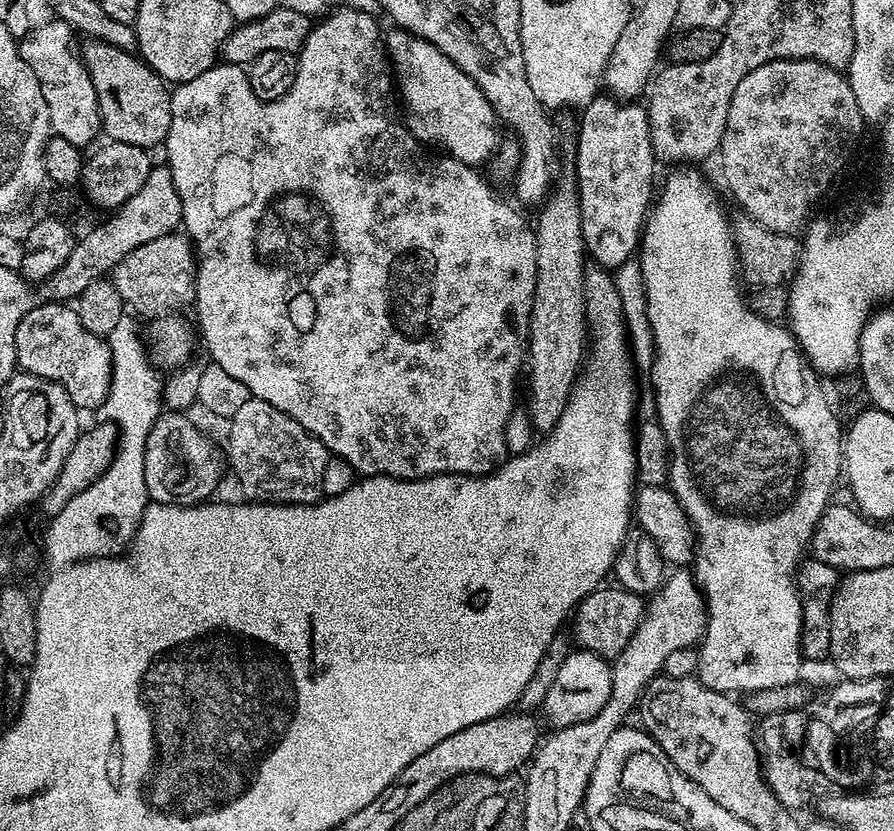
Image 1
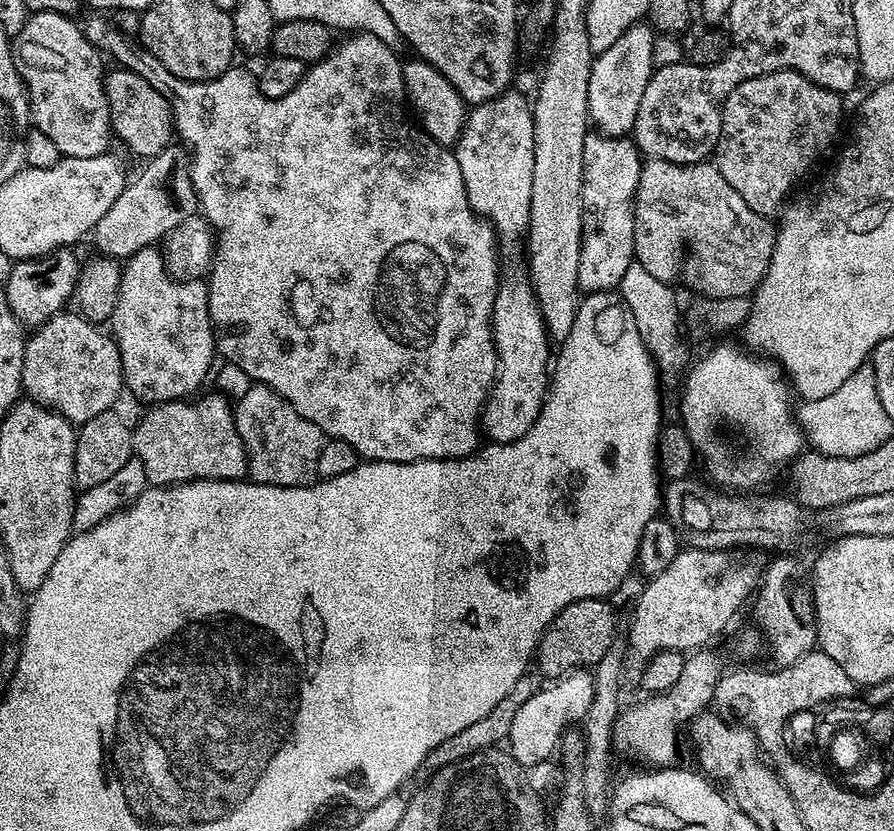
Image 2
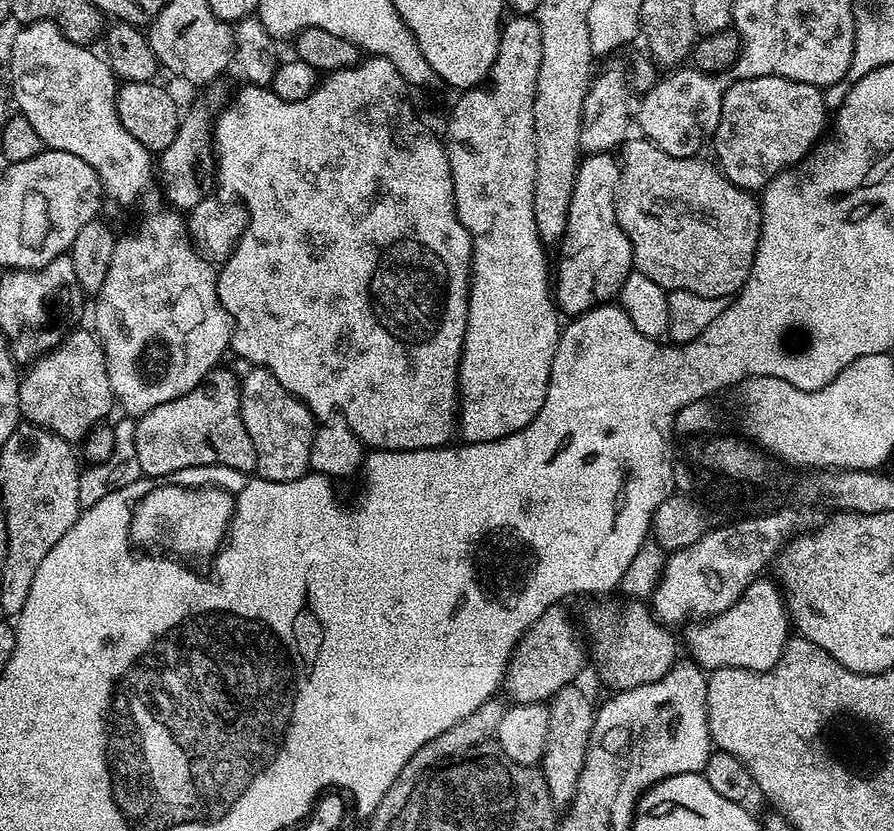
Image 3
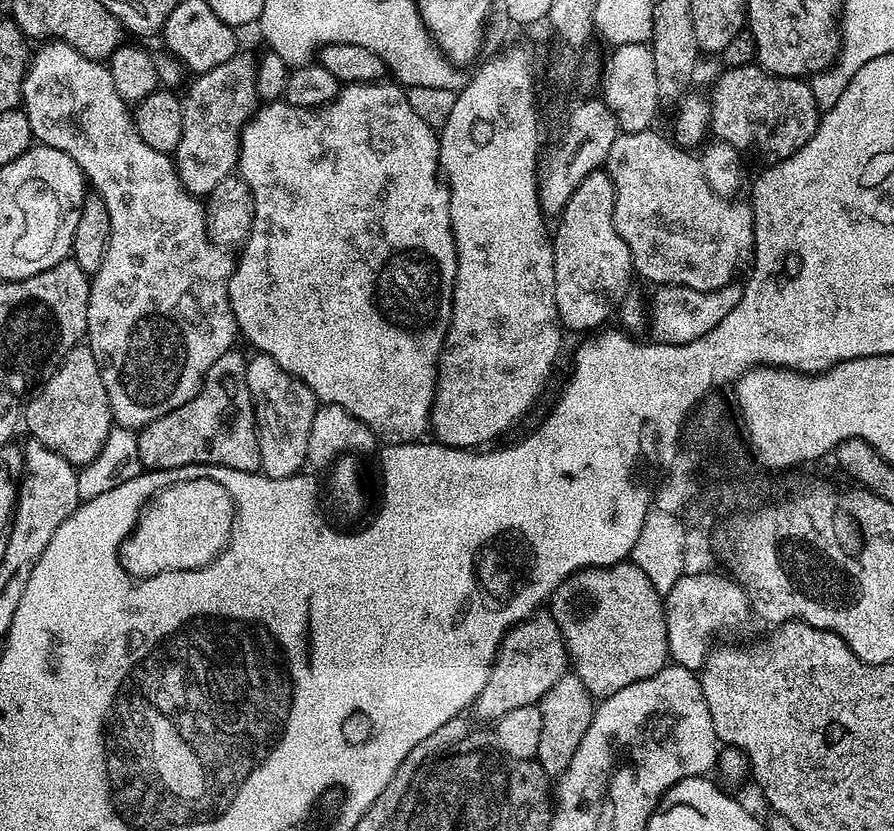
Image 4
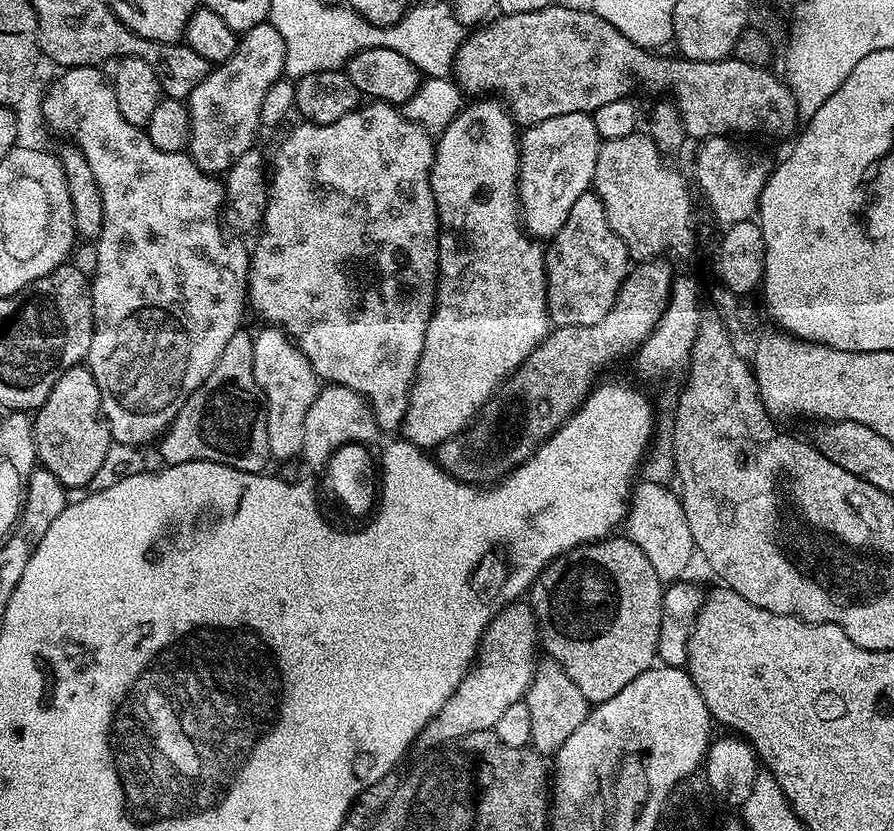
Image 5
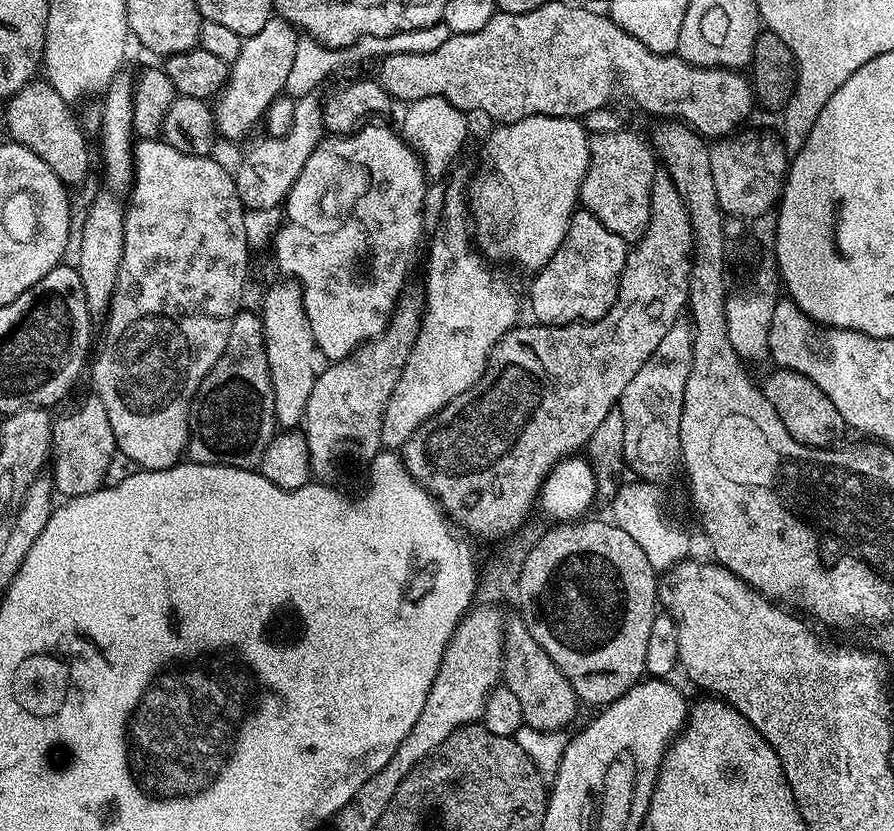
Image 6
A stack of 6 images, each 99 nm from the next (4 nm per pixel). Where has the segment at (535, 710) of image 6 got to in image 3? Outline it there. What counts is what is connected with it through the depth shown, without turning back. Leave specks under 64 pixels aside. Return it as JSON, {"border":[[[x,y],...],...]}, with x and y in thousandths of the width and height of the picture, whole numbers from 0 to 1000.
{"border":[[[645,826],[630,828],[622,834],[612,848],[613,888],[606,916],[609,940],[617,957],[617,964],[624,970],[634,970],[642,960],[642,951],[647,946],[647,931],[651,931],[651,922],[655,917],[655,903],[660,893],[662,875],[667,868],[664,847]]]}

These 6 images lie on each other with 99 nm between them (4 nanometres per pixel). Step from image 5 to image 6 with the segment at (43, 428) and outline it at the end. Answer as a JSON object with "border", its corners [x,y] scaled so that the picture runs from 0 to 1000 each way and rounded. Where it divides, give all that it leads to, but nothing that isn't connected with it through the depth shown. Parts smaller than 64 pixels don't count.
{"border":[[[100,474],[82,496],[59,504],[56,576],[62,591],[78,602],[105,594],[117,586],[119,566],[130,545],[130,528],[128,517],[123,517],[123,503],[119,503],[119,489],[114,489],[111,477]]]}

